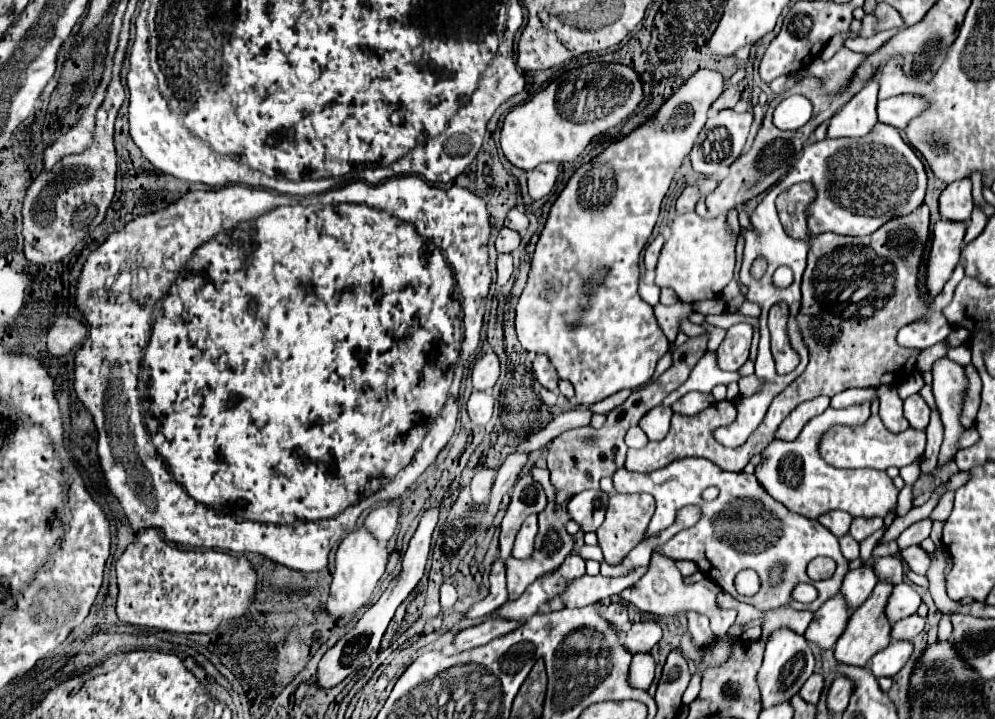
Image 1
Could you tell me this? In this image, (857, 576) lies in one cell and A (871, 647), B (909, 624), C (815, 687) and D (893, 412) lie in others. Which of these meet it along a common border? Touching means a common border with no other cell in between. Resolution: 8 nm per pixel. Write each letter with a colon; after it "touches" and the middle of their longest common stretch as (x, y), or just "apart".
A: touches (867, 598)
B: apart
C: apart
D: apart

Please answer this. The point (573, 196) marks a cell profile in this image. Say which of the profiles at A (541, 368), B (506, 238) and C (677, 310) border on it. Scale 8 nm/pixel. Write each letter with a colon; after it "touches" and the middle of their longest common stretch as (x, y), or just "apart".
A: touches (551, 364)
B: apart
C: touches (659, 326)

